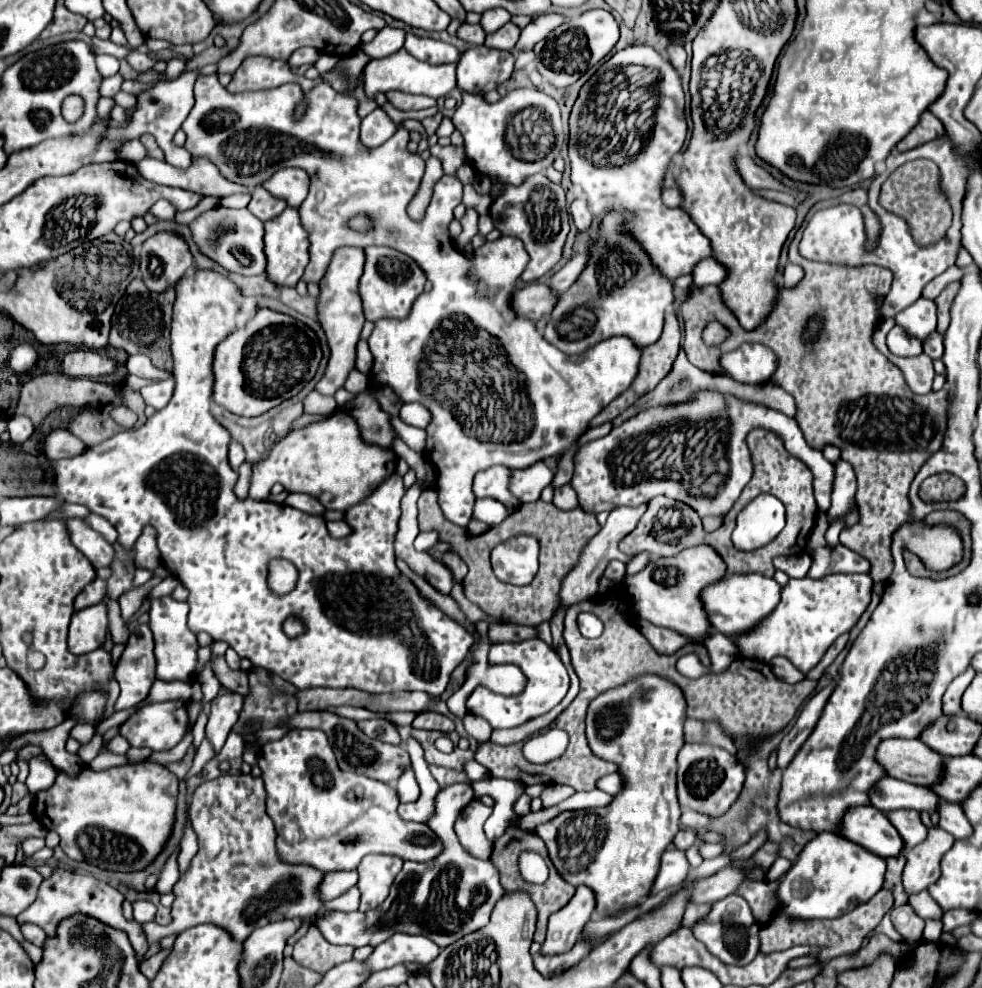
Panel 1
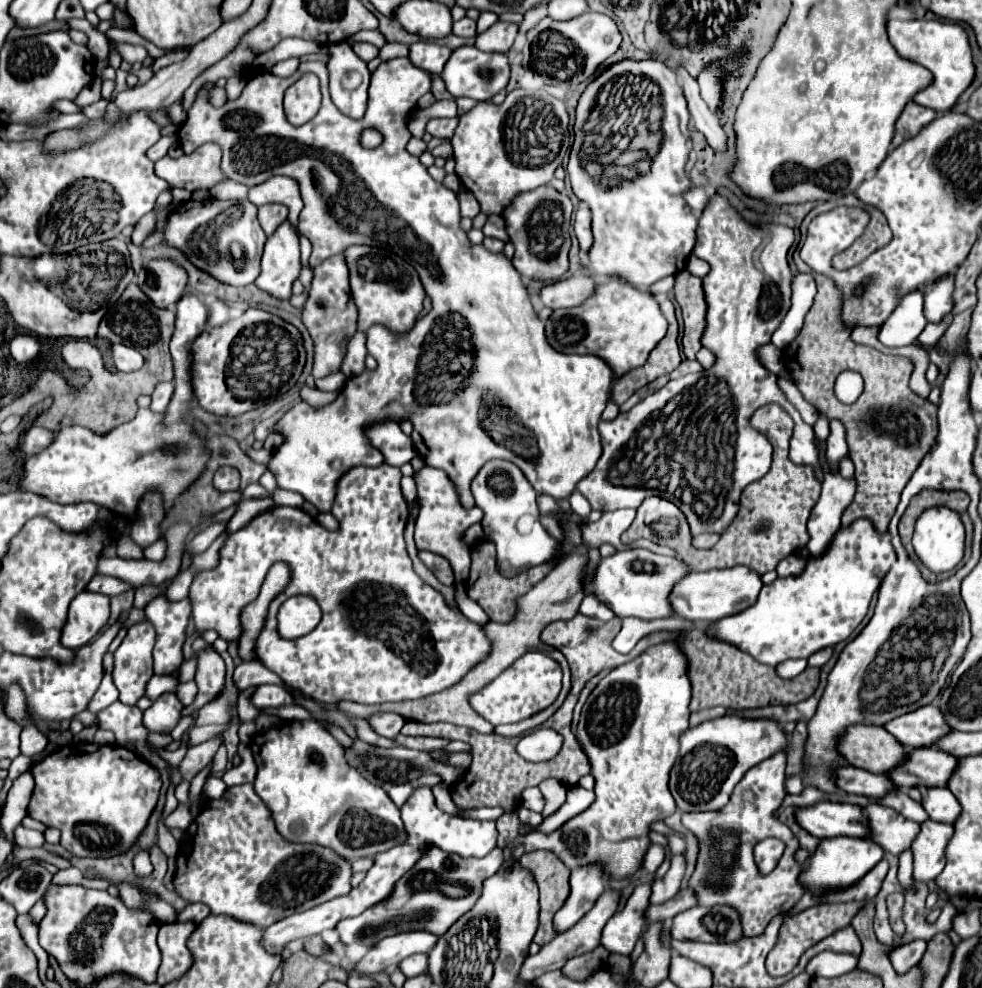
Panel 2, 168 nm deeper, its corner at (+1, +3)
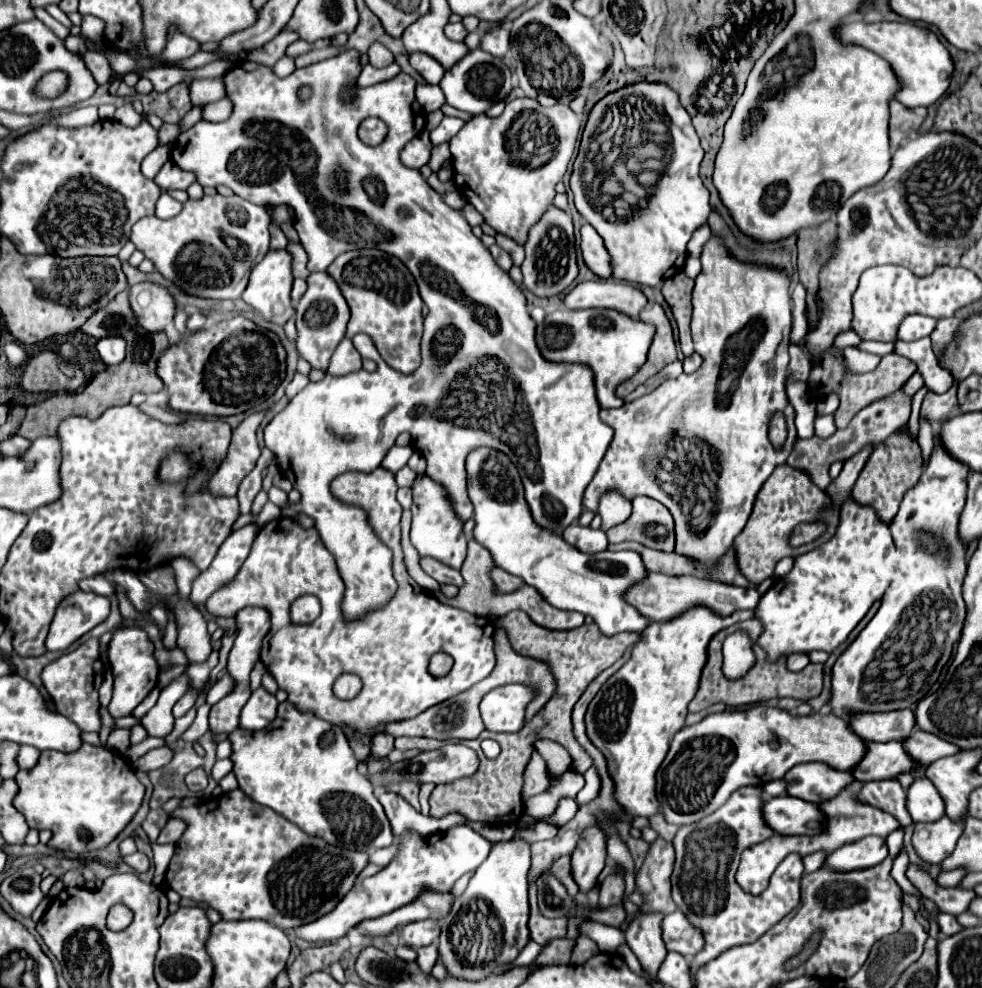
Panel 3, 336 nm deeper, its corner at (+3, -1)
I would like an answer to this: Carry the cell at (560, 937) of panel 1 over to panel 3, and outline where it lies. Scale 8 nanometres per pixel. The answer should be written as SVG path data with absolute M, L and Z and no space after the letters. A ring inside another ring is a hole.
M588 827L572 853L572 877L580 887L580 893L592 891L598 883L598 875L606 865L606 841L604 833L596 827Z

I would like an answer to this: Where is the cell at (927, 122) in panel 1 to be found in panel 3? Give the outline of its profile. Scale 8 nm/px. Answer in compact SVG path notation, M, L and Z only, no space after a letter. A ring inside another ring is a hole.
M900 101L890 103L890 145L896 149L902 137L908 137L910 133L918 131L924 123L928 111L924 107L908 109Z

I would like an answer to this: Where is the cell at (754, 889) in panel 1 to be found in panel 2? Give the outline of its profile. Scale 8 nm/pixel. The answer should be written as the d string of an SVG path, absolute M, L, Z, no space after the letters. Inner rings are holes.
M774 755L758 763L744 775L744 779L736 785L736 791L732 793L728 805L720 811L682 815L682 825L696 835L700 847L696 869L688 881L688 887L694 891L694 895L698 895L698 905L734 907L742 917L744 937L760 935L778 913L792 909L806 893L804 885L798 883L798 875L806 869L806 865L800 865L794 859L794 853L800 847L798 839L784 823L774 817L786 797L784 767L786 755ZM768 835L782 839L786 843L786 851L776 869L770 875L762 877L754 865L752 849Z

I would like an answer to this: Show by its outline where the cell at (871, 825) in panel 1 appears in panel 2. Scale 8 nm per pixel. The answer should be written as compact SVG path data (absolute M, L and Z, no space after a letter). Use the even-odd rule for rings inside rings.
M820 801L812 807L798 807L794 817L804 831L818 839L838 835L868 837L866 817L858 805Z

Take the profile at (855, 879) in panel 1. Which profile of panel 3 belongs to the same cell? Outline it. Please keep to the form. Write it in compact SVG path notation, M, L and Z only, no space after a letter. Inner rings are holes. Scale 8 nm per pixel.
M864 837L860 841L848 843L844 847L838 847L836 851L826 855L824 867L830 867L832 871L854 871L854 869L868 869L878 863L882 863L888 857L888 847L884 839L876 837Z

